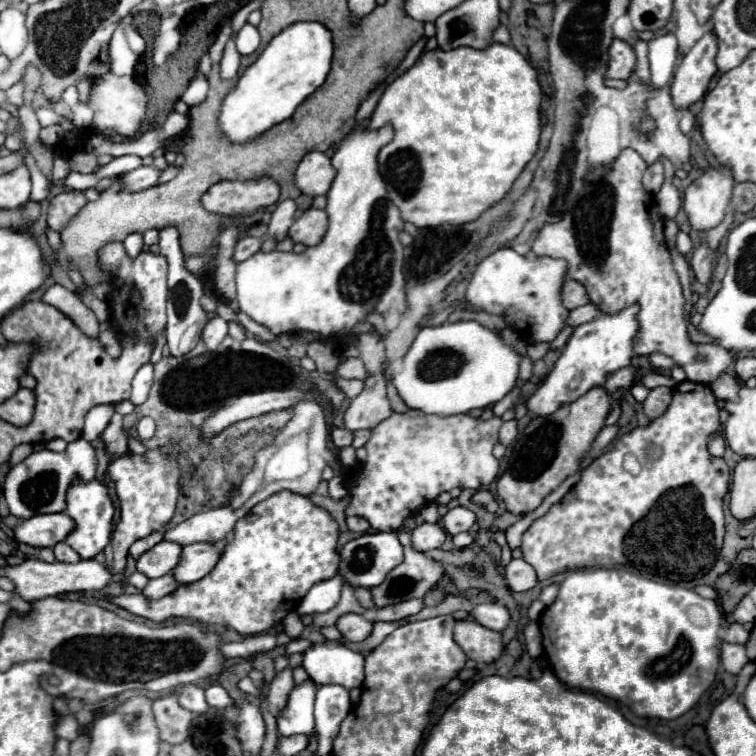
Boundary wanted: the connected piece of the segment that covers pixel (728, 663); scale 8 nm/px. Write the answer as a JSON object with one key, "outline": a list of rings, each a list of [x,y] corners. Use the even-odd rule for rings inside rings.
{"outline":[[[722,643],[720,645],[720,661],[728,673],[738,675],[742,671],[742,667],[748,663],[748,657],[746,657],[742,645]]]}

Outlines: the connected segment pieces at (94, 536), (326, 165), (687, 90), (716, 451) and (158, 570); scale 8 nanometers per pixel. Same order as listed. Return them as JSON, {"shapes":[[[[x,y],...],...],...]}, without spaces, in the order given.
{"shapes":[[[[74,479],[66,491],[66,509],[64,513],[76,523],[76,527],[64,539],[82,559],[94,559],[108,543],[112,535],[112,519],[114,519],[114,503],[110,499],[108,485],[100,479],[82,481]]],[[[312,151],[304,155],[304,159],[298,165],[296,185],[304,195],[318,197],[328,193],[334,177],[336,177],[336,169],[332,167],[330,157],[326,153]]],[[[708,31],[678,63],[670,83],[670,97],[676,109],[688,109],[704,97],[710,79],[714,77],[716,63],[716,37]]],[[[718,431],[712,435],[710,443],[708,443],[708,451],[716,457],[722,457],[724,455],[724,449],[726,449],[726,441],[724,441],[724,435]]],[[[160,541],[156,547],[136,559],[136,569],[146,577],[162,577],[180,559],[180,549],[182,547],[172,545],[172,541]]]]}

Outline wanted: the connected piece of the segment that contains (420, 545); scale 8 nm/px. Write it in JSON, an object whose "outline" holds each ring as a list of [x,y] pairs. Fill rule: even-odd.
{"outline":[[[422,523],[412,531],[412,547],[416,551],[438,549],[446,539],[446,531],[440,523]]]}

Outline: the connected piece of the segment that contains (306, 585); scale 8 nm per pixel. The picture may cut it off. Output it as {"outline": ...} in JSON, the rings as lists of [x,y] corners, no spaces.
{"outline":[[[278,491],[264,499],[262,503],[254,505],[250,513],[236,521],[232,539],[226,541],[224,553],[220,555],[214,569],[202,577],[196,583],[180,585],[174,593],[162,597],[160,601],[148,601],[142,593],[138,595],[118,595],[108,597],[118,607],[144,617],[154,623],[162,623],[170,617],[184,617],[194,623],[206,623],[216,627],[230,627],[238,631],[240,635],[258,635],[276,625],[276,621],[282,621],[286,613],[298,607],[300,599],[320,581],[332,579],[338,571],[340,555],[336,551],[338,545],[338,523],[336,519],[324,509],[310,501],[306,495],[298,495],[292,491]]]}

